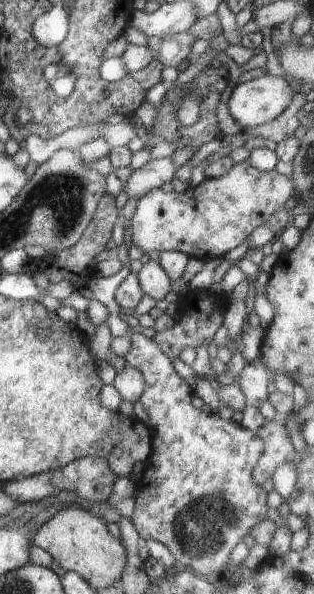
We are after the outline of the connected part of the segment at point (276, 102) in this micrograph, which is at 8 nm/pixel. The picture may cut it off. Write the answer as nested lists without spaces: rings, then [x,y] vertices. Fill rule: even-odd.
[[[265,74],[233,88],[227,107],[233,119],[243,128],[266,124],[281,115],[291,102],[294,83]]]

